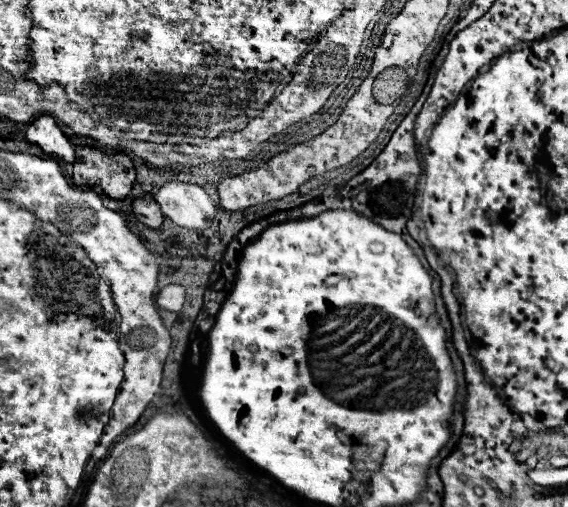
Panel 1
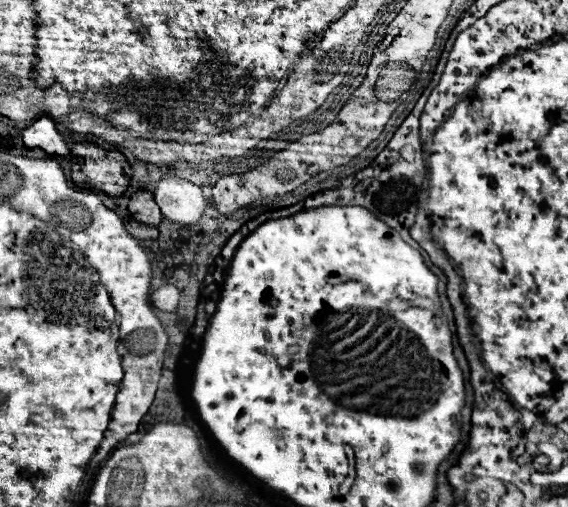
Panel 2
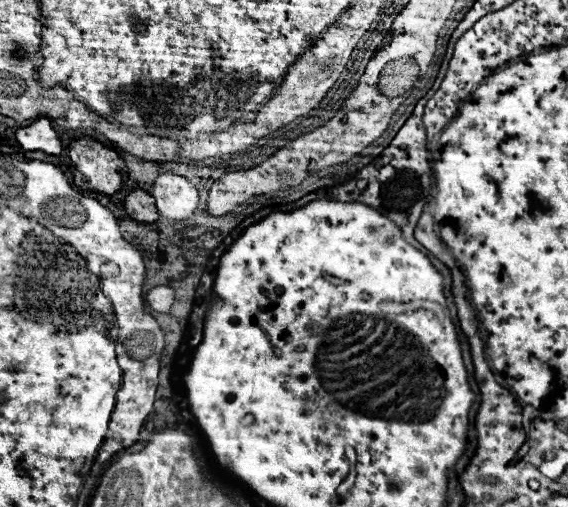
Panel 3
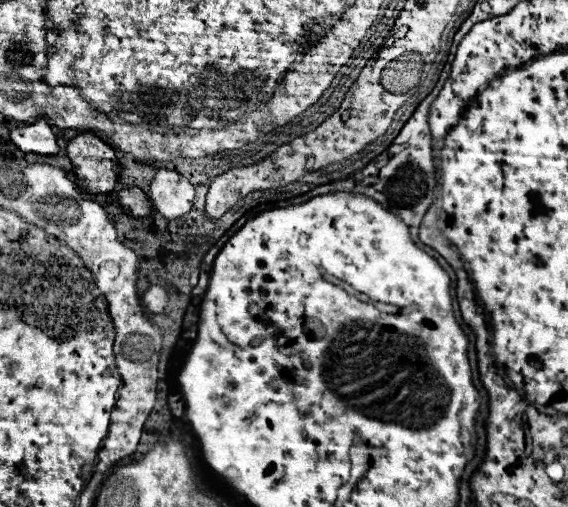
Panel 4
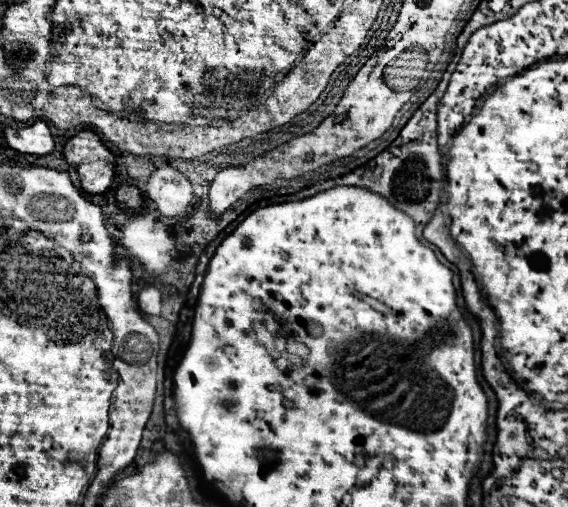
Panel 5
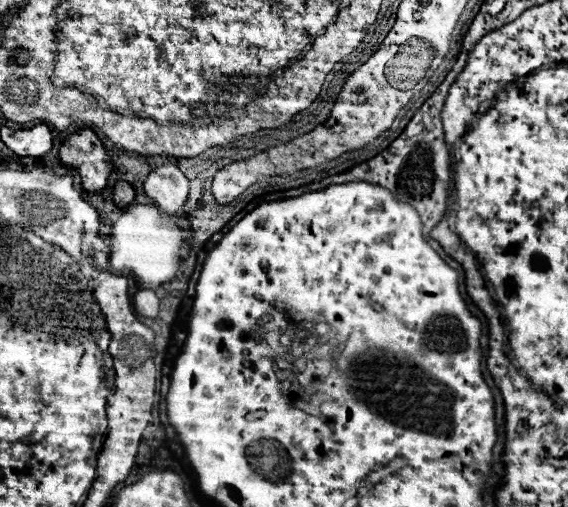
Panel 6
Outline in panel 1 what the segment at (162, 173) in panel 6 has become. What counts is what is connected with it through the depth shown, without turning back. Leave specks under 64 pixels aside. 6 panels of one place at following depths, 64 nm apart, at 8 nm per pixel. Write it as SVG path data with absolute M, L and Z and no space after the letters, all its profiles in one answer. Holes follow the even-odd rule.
M186 182L164 184L156 194L156 202L160 204L162 214L174 224L196 232L210 228L218 212L218 204L206 194L204 188Z

